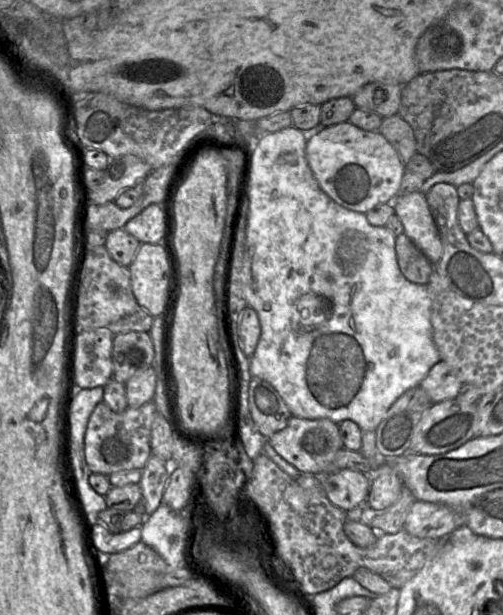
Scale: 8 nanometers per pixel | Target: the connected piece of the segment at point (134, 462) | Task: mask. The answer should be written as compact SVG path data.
M103 401L98 403L89 418L85 434L85 459L91 473L108 477L121 471L142 471L152 455L150 437L156 411L153 401L138 408L128 407L122 413L112 411Z

